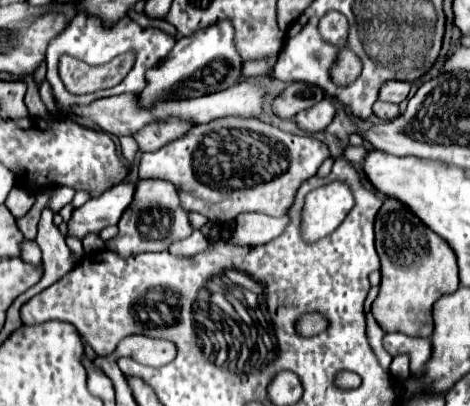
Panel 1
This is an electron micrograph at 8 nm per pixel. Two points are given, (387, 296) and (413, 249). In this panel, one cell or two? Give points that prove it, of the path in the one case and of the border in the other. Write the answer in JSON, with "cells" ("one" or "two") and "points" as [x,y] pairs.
{"cells":"one","points":[[410,278]]}

